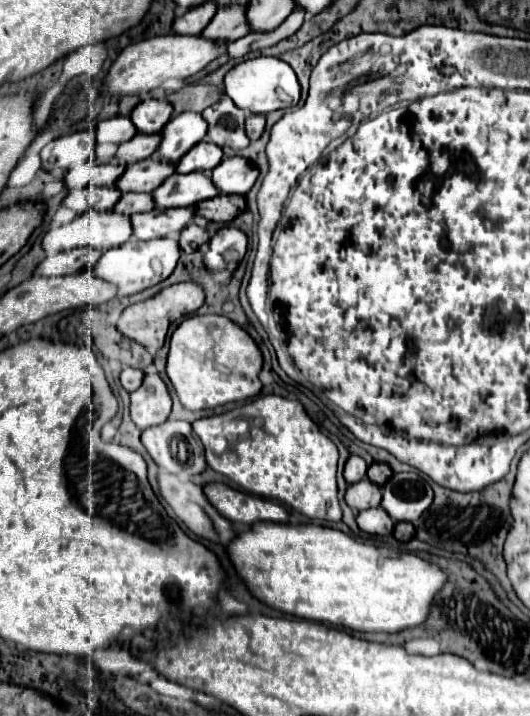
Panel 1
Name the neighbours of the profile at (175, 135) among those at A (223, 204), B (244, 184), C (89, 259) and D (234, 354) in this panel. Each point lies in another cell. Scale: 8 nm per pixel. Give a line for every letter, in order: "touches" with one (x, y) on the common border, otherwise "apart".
A: apart
B: apart
C: apart
D: apart

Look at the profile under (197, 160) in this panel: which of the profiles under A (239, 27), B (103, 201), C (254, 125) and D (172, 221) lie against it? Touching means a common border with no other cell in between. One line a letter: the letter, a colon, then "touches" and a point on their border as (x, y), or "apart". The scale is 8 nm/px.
A: apart
B: apart
C: apart
D: apart

